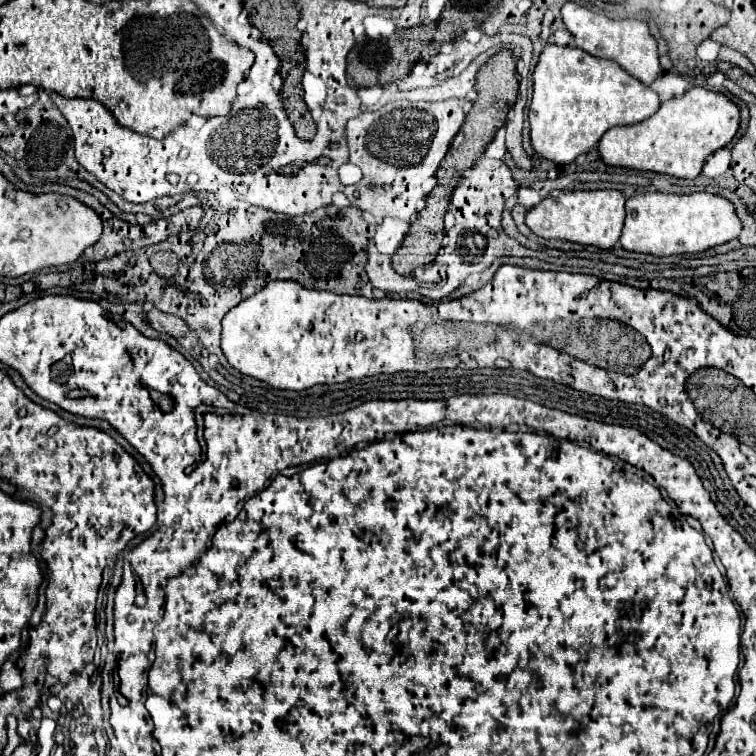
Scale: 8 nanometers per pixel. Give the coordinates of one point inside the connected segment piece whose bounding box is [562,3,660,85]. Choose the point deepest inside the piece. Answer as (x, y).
(629, 42)

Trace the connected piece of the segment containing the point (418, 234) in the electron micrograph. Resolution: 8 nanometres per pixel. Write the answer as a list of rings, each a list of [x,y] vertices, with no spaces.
[[[414,221],[404,243],[392,255],[392,267],[400,275],[414,273],[434,261],[444,237],[444,221]]]

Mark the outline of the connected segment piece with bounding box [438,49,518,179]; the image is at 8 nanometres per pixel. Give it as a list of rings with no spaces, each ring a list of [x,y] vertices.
[[[502,49],[496,55],[492,55],[486,65],[478,71],[476,77],[476,101],[472,111],[466,115],[466,123],[462,125],[462,133],[464,133],[464,141],[454,147],[454,151],[448,151],[448,155],[444,157],[444,161],[440,163],[438,175],[440,179],[452,179],[452,177],[460,177],[460,173],[466,167],[472,167],[474,161],[478,157],[482,157],[482,153],[486,151],[486,145],[494,139],[496,131],[504,125],[506,115],[512,107],[512,103],[516,101],[518,95],[518,71],[516,71],[516,55],[510,49]]]

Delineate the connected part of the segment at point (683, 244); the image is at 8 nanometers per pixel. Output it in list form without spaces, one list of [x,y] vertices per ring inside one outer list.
[[[706,191],[690,195],[672,193],[648,193],[636,195],[626,201],[626,221],[620,235],[620,245],[628,251],[652,253],[652,255],[680,255],[700,253],[716,245],[728,243],[738,237],[742,223],[736,215],[734,203],[720,195]]]

